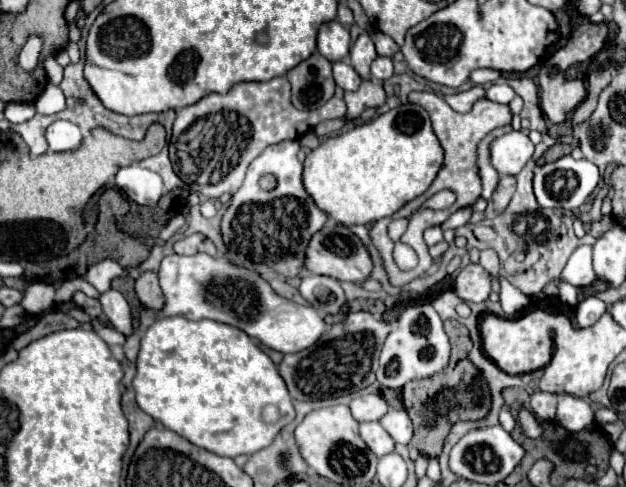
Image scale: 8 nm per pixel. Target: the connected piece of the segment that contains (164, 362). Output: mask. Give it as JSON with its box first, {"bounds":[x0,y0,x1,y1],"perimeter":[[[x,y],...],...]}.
{"bounds":[133,316,295,458],"perimeter":[[[183,316],[157,320],[141,338],[133,388],[139,408],[151,418],[191,440],[195,446],[227,458],[255,454],[267,448],[281,428],[295,420],[293,400],[273,360],[241,328],[215,320],[193,322]]]}

